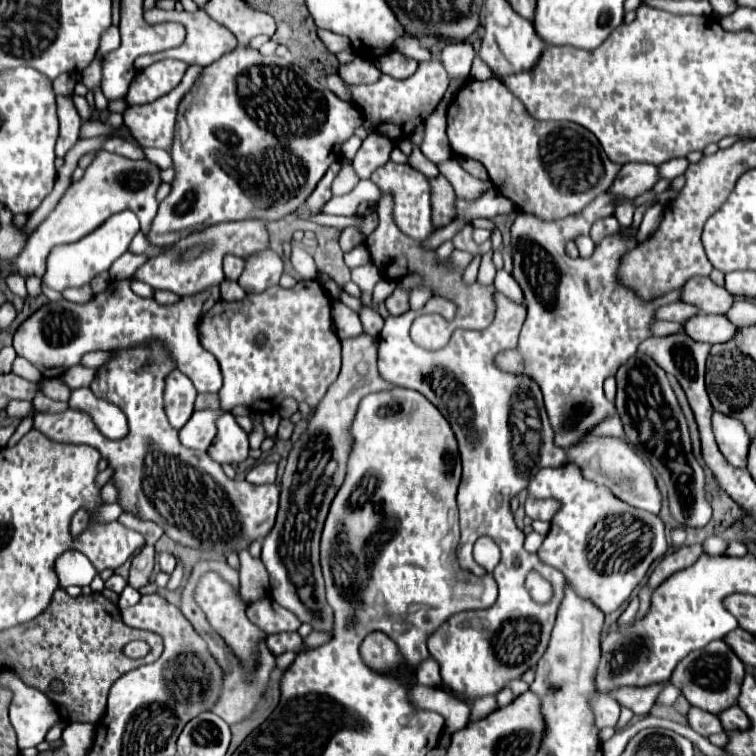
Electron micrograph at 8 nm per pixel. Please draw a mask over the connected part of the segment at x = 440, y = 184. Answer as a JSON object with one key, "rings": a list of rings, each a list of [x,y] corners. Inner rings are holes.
{"rings":[[[445,176],[431,178],[431,202],[433,202],[432,220],[435,231],[445,227],[455,217],[455,192]]]}

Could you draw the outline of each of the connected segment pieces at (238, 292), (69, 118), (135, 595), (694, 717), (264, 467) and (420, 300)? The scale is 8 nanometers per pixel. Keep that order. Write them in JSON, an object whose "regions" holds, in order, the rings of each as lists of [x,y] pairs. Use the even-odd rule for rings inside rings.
{"regions":[[[[225,279],[220,284],[220,293],[222,296],[232,296],[238,298],[238,300],[242,300],[246,293],[241,287],[239,286],[238,282],[230,282],[230,280]]],[[[57,96],[57,116],[59,116],[59,140],[57,140],[57,156],[65,156],[73,144],[79,140],[81,118],[73,106],[71,96]]],[[[127,586],[127,588],[121,592],[117,606],[119,606],[121,610],[125,610],[125,608],[129,608],[129,606],[135,606],[139,600],[141,600],[141,594],[139,594],[135,588]]],[[[691,708],[689,714],[687,714],[687,720],[691,724],[691,728],[695,732],[699,732],[701,736],[711,736],[711,734],[719,734],[723,732],[723,726],[719,722],[719,718],[715,714],[709,714],[705,710],[699,710],[699,708]]],[[[257,464],[247,472],[247,482],[251,484],[271,484],[275,482],[277,464]]],[[[419,286],[419,288],[411,290],[411,292],[409,292],[409,304],[411,304],[411,310],[419,310],[431,296],[433,296],[431,288],[425,288],[425,286]]]]}

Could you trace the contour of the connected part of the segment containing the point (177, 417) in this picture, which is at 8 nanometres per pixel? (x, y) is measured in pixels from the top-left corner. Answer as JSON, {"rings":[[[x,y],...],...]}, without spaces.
{"rings":[[[171,370],[171,374],[165,378],[165,384],[165,412],[169,424],[175,430],[181,430],[193,414],[193,402],[197,396],[195,386],[179,370]]]}

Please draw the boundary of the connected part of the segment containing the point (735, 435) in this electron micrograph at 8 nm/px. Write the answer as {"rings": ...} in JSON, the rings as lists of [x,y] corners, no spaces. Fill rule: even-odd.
{"rings":[[[715,412],[713,414],[713,434],[715,434],[719,450],[727,458],[727,462],[731,462],[731,466],[735,466],[735,468],[745,470],[751,440],[749,440],[743,424],[735,418]]]}

